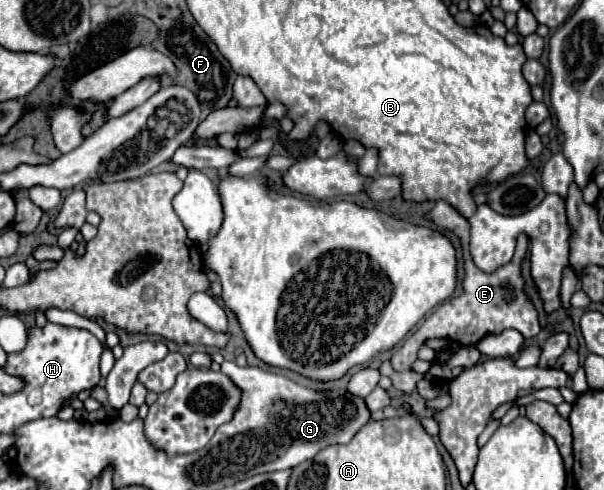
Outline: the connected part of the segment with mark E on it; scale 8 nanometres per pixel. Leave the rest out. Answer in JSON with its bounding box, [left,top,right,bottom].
[392,201,540,371]

